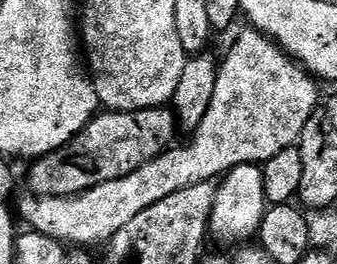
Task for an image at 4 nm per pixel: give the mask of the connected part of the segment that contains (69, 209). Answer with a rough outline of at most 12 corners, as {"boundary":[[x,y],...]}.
{"boundary":[[245,27],[188,138],[74,197],[25,195],[20,220],[108,243],[167,195],[261,165],[319,105],[318,82]]}

